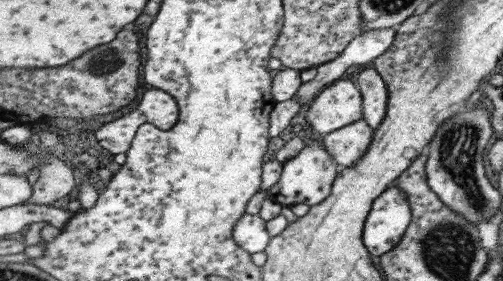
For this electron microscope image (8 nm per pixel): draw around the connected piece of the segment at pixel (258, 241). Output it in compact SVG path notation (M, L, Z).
M245 212L234 225L232 238L240 249L255 254L265 251L271 236L266 230L266 221L259 214Z

